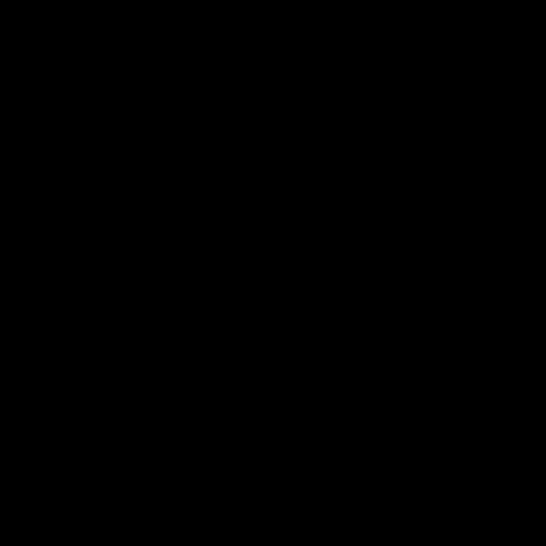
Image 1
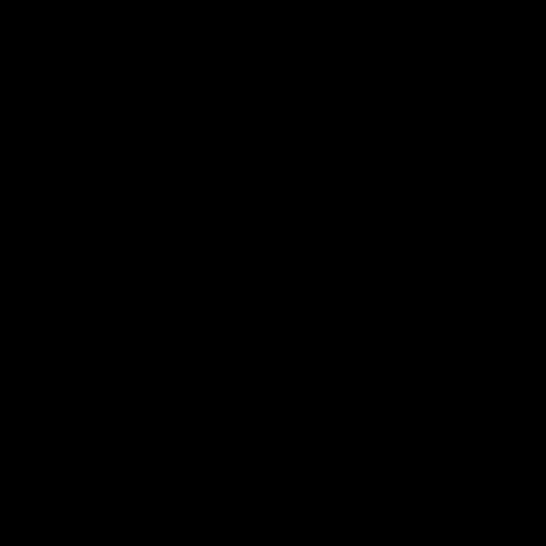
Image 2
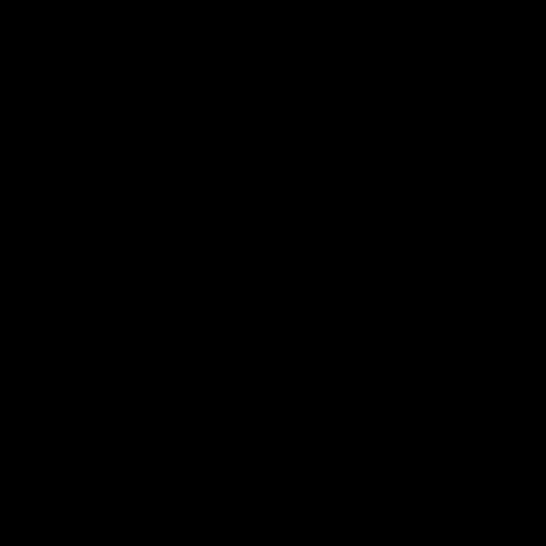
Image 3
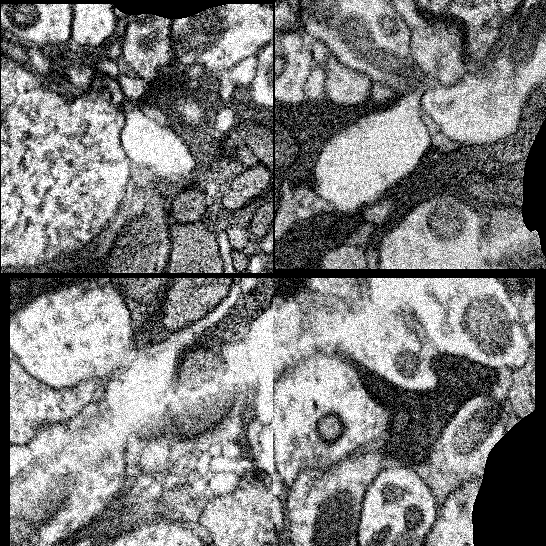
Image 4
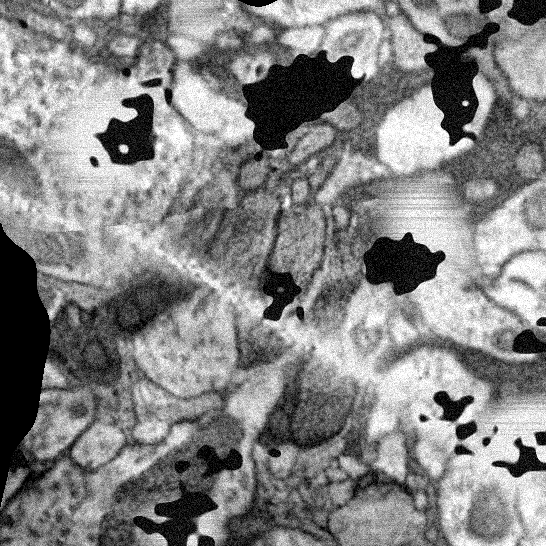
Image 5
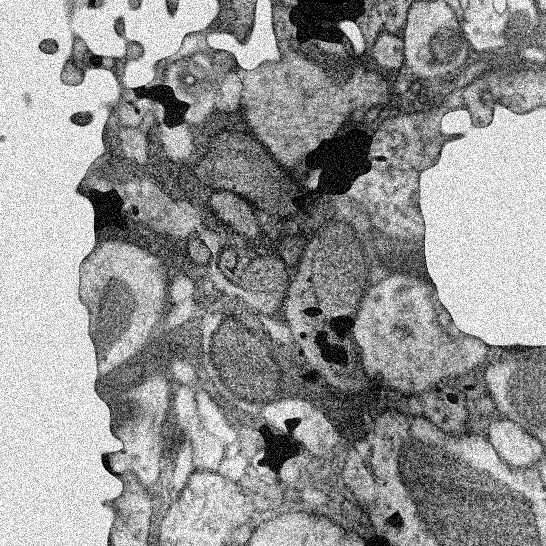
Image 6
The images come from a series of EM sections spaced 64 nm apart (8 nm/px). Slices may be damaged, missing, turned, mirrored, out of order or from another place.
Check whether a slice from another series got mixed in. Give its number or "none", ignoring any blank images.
none

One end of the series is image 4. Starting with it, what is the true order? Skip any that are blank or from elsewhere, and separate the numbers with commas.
4, 5, 6

